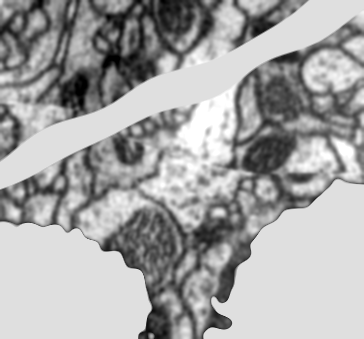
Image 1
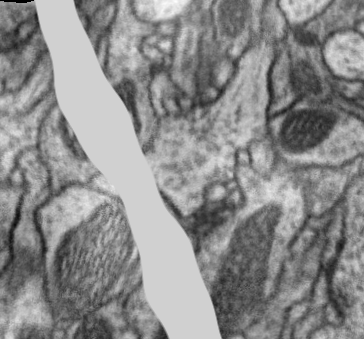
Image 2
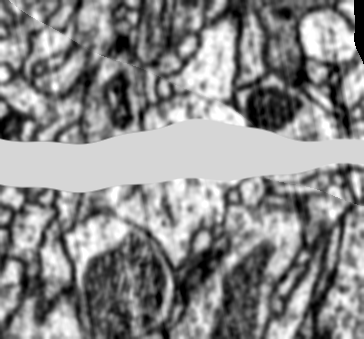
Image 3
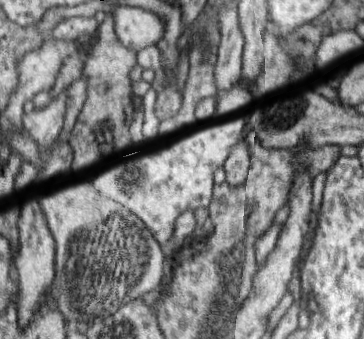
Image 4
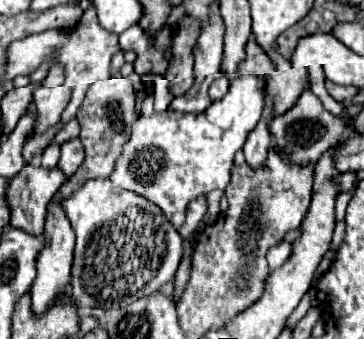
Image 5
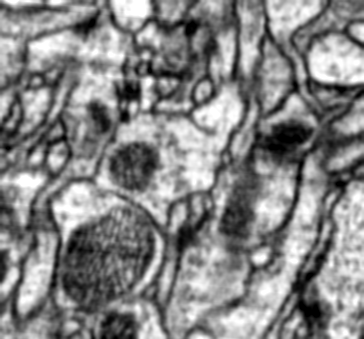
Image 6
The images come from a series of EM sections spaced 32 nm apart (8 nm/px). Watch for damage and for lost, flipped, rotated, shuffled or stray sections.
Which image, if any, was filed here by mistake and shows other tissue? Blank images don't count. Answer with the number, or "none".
none

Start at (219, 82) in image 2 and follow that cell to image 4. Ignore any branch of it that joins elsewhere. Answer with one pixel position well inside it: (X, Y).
(205, 109)

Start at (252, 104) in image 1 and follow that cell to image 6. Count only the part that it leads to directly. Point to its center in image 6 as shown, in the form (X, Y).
(276, 75)

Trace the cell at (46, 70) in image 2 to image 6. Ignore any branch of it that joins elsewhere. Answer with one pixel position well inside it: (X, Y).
(35, 104)

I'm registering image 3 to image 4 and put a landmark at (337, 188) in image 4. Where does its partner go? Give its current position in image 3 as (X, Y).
(356, 232)

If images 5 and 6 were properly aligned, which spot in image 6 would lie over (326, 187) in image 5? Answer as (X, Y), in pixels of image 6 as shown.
(311, 189)

